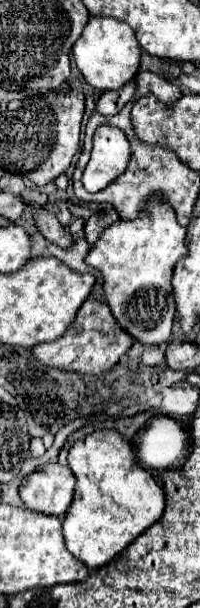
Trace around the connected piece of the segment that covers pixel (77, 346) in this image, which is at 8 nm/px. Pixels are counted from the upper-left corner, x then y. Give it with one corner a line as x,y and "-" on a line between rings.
88,298
80,306
80,310
78,310
74,322
68,326
66,334
60,336
56,342
34,346
32,356
40,364
50,366
54,370
94,376
94,374
108,372
130,350
130,346
132,346
132,338
128,338
128,334
124,334
124,330
120,330
120,326
116,326
108,306
104,302
94,302

